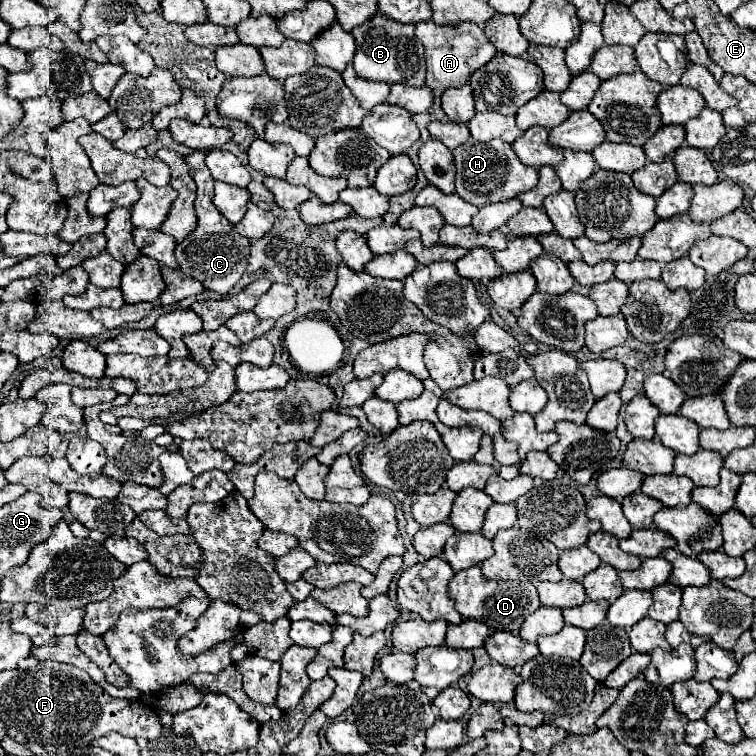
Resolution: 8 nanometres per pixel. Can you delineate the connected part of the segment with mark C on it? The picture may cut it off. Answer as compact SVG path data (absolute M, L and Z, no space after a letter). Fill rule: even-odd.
M194 151L190 155L184 157L196 185L196 217L198 217L198 225L196 229L182 241L176 245L174 249L174 257L180 265L180 269L184 273L188 273L190 277L198 279L206 289L216 291L220 295L226 295L242 277L246 265L248 265L248 257L250 257L250 241L246 237L240 237L240 233L234 231L234 225L220 215L220 211L214 207L212 203L212 189L214 189L214 179L208 173L208 167L204 165L204 153L202 151Z

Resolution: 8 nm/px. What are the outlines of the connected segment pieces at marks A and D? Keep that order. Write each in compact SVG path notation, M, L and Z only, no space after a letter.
M424 21L424 23L416 25L416 37L424 45L426 65L428 65L426 85L430 89L442 89L444 91L444 89L460 87L460 85L468 83L472 71L476 69L474 59L478 55L478 45L480 45L480 65L484 65L484 61L490 61L496 55L494 45L486 39L482 27L476 23L460 23L454 27L450 27L450 25L440 27L434 21Z
M478 565L464 569L464 571L458 571L448 585L448 595L452 597L456 611L460 611L460 615L464 619L482 621L494 631L514 631L514 633L518 633L524 619L540 607L538 593L536 593L536 587L532 583L488 581L488 579L482 577Z

